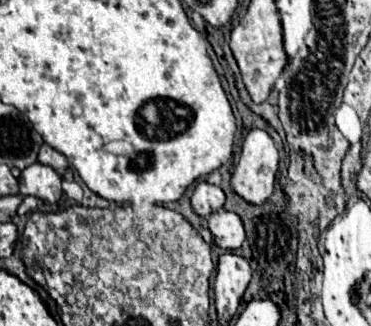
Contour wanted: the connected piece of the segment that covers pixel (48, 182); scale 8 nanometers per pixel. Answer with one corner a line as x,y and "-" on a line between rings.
29,165
19,177
21,195
33,195
47,203
57,203
61,197
61,177
49,165

